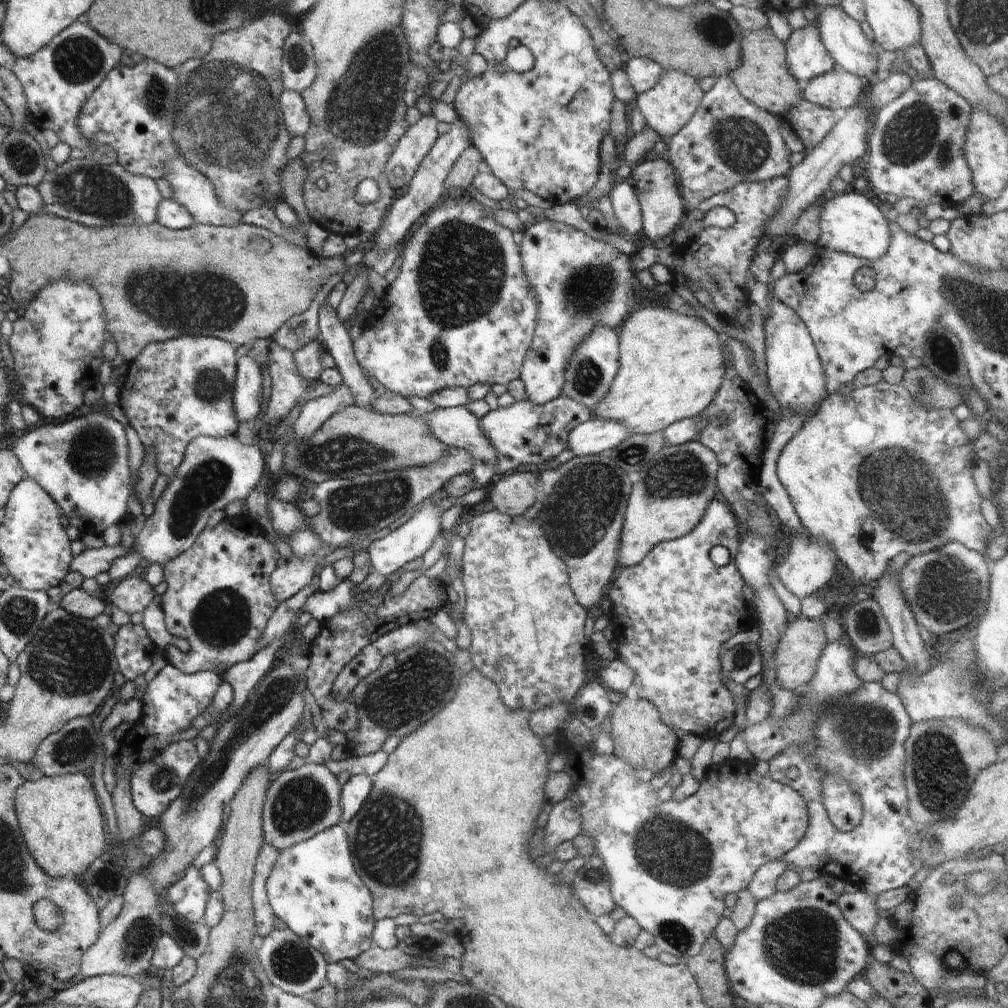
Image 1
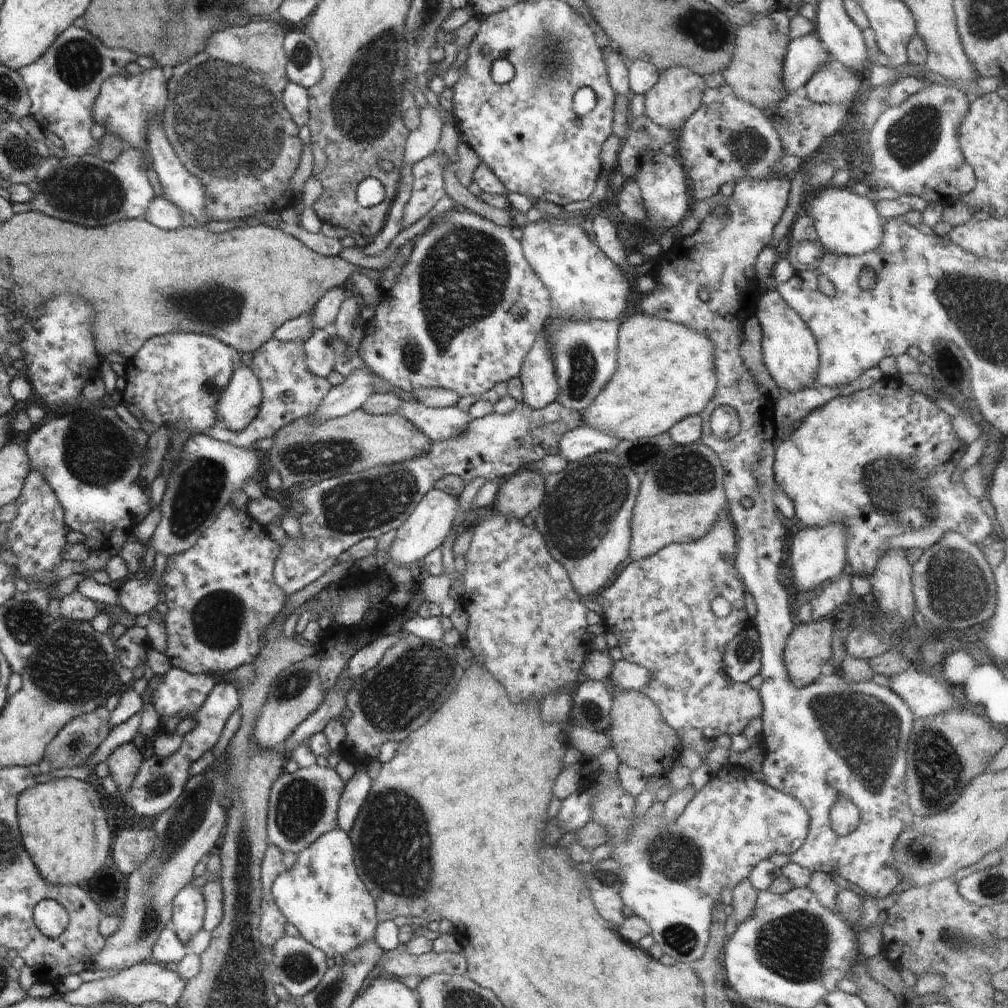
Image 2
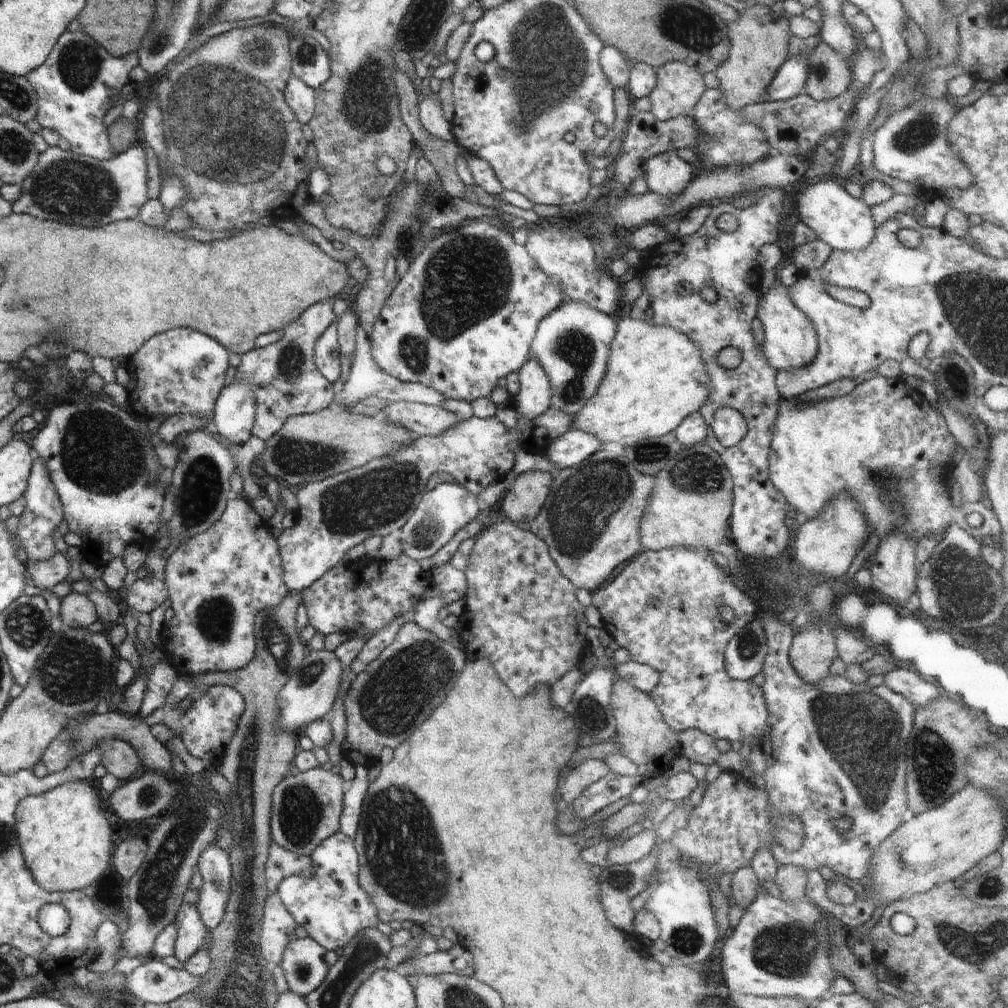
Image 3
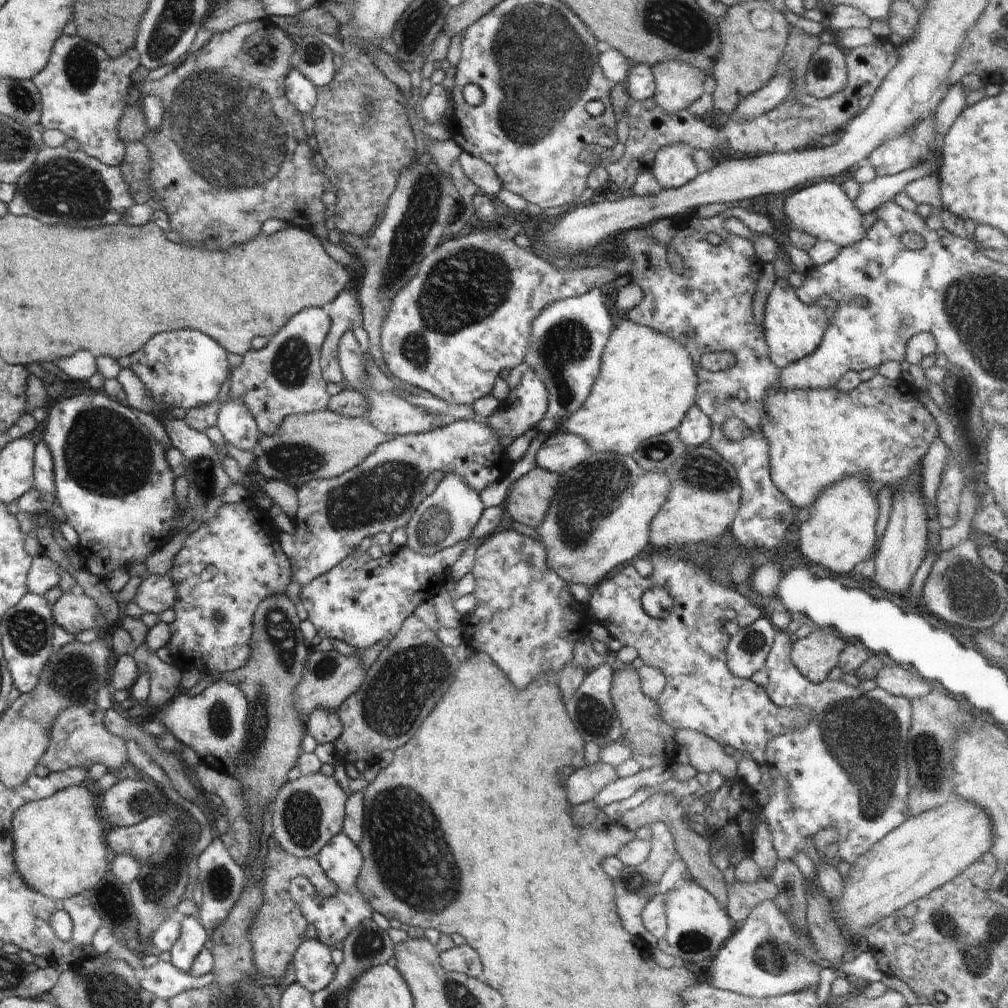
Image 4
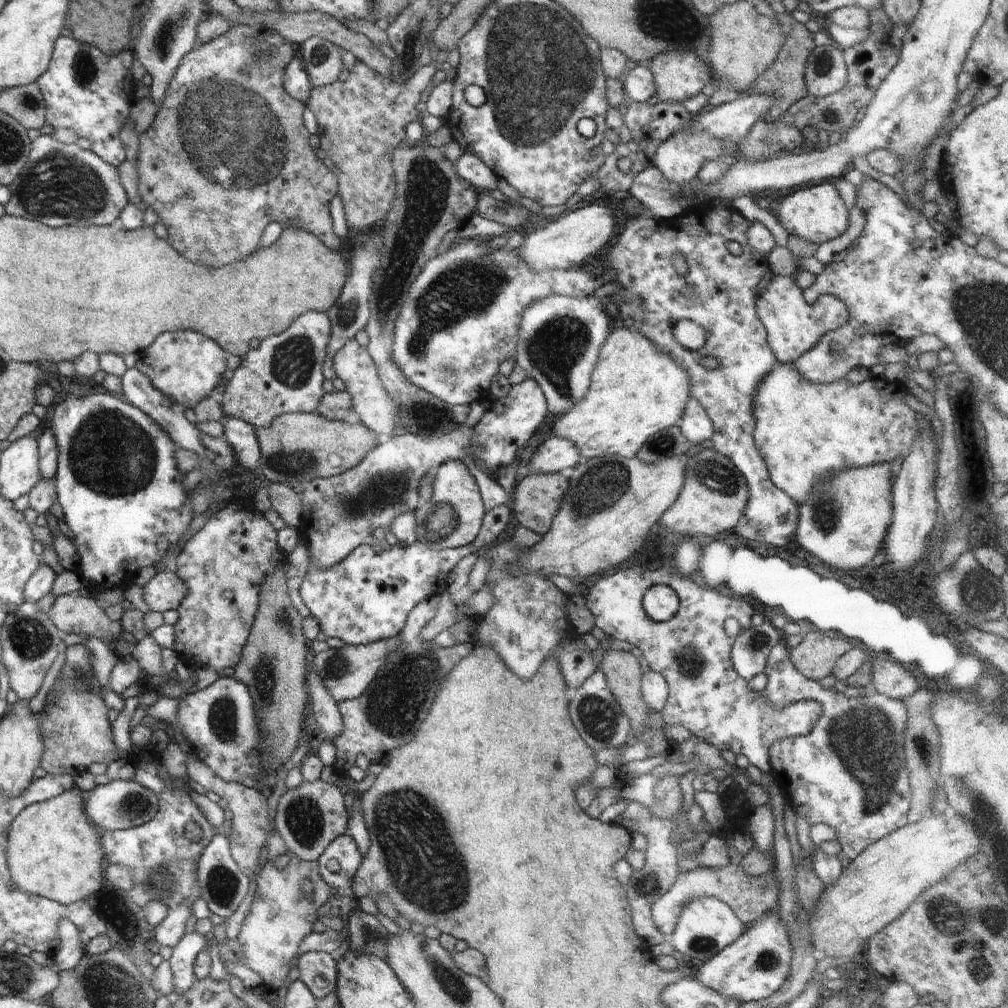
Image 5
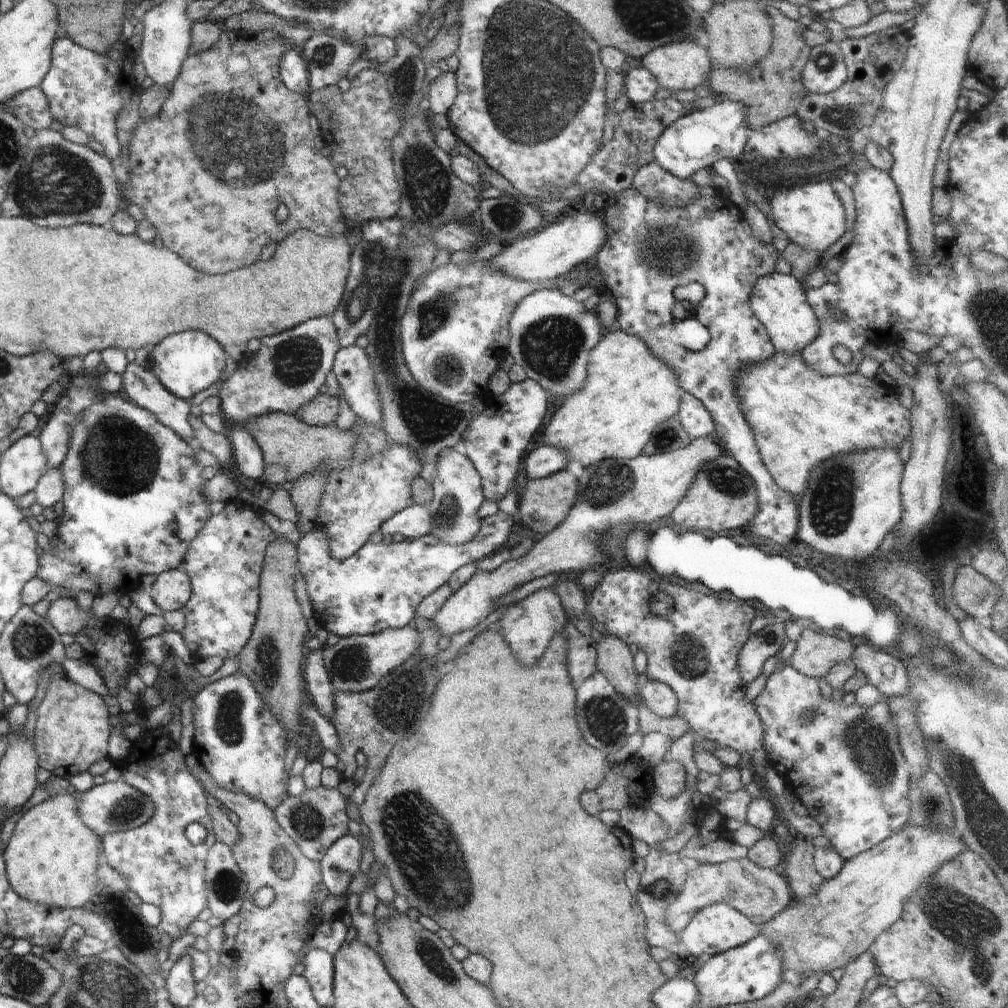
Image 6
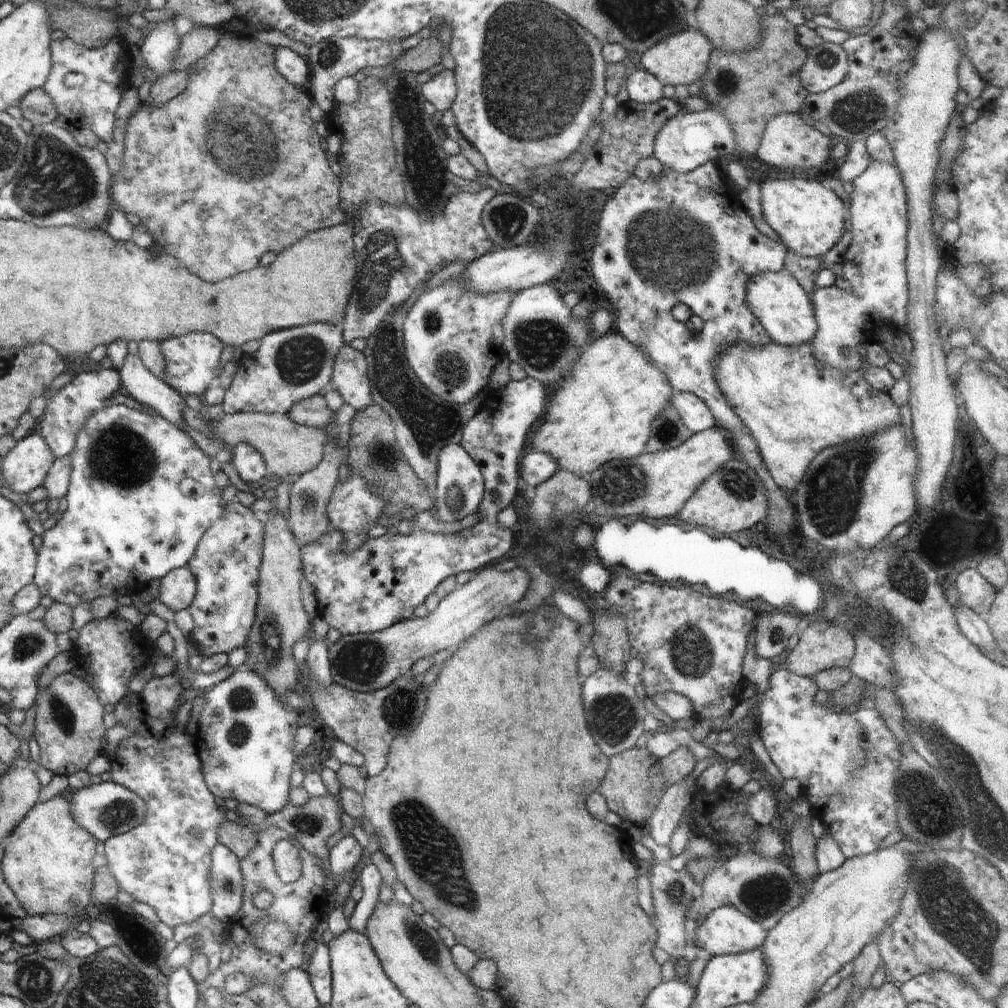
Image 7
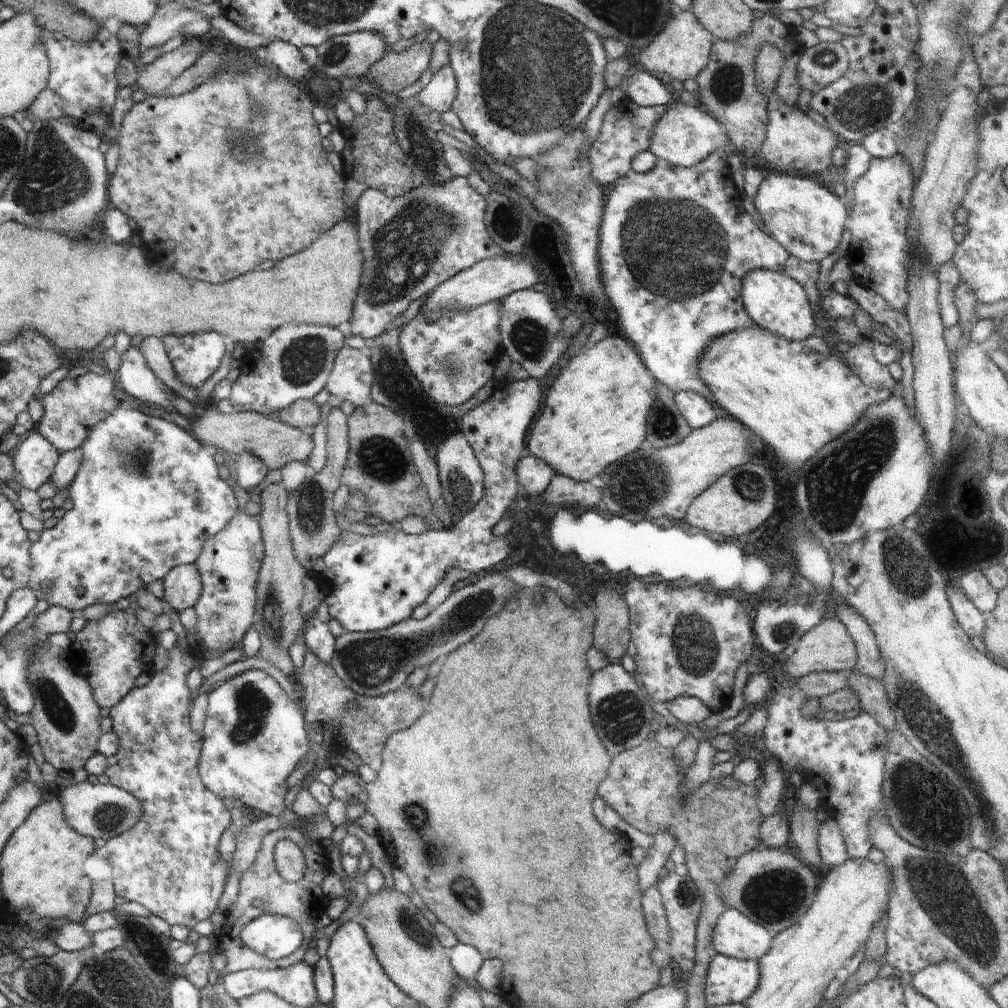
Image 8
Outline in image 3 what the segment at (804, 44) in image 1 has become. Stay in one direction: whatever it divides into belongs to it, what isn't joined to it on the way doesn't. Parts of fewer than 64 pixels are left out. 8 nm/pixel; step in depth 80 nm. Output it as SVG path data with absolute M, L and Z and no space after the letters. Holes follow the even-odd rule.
M811 54L794 58L788 56L768 85L766 101L785 101L800 94L808 76L810 57Z

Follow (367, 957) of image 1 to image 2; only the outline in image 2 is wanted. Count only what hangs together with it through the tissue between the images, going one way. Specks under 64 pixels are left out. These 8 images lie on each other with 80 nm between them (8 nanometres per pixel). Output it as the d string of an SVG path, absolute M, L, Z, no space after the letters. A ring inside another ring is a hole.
M398 950L386 951L378 965L392 976L420 974L429 977L436 973L464 976L467 972L467 960L464 952L437 953L431 951L423 955L400 954Z

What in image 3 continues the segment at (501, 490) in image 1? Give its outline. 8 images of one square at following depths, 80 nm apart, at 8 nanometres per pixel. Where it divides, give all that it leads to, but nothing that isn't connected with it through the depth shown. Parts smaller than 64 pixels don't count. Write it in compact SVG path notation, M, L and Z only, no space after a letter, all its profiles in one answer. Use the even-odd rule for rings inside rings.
M546 471L520 473L502 494L497 507L504 510L515 523L532 522L546 502L552 481L553 474Z

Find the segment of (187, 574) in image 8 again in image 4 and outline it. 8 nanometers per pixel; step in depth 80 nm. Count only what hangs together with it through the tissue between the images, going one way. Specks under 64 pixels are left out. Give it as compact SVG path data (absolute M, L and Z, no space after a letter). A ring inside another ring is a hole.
M150 575L142 579L131 602L136 603L143 612L159 615L176 600L177 586L168 575Z

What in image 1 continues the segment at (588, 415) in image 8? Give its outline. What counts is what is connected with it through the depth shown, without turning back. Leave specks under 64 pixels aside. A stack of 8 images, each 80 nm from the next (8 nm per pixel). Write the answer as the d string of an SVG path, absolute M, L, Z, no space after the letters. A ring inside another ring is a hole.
M659 307L636 310L617 329L619 367L609 391L592 414L623 424L631 433L649 435L673 422L698 418L712 402L725 373L723 336L698 317Z

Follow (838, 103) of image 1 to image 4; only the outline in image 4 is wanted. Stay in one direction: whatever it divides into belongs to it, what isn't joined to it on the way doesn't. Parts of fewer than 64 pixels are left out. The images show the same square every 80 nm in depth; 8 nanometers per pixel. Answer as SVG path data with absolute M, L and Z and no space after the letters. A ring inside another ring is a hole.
M835 41L821 43L807 66L805 93L825 99L847 85L846 51Z

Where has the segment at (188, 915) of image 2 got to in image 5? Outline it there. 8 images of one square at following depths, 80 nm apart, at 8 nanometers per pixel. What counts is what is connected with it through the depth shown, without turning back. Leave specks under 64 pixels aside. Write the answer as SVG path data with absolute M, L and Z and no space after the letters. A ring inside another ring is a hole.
M194 930L191 934L182 936L180 942L173 946L173 953L169 959L174 983L171 995L173 998L185 995L193 986L196 980L194 967L197 956L207 948L210 940L211 938L204 938Z

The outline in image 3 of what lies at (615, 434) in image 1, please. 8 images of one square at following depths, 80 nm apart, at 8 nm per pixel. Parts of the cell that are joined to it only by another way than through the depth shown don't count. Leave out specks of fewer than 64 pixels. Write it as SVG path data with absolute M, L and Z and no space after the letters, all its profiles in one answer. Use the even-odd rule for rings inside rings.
M570 428L564 434L558 436L556 440L552 441L552 444L547 448L544 455L550 460L550 462L556 464L556 468L559 472L562 469L580 464L582 460L592 456L592 454L601 448L602 443L593 434Z

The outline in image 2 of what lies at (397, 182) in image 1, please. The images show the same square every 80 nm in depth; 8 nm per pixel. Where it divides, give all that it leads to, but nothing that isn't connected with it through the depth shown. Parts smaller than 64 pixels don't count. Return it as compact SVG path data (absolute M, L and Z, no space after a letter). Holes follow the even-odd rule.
M430 103L420 110L420 124L414 130L409 131L406 139L403 166L413 165L435 152L442 127L446 122L440 111Z

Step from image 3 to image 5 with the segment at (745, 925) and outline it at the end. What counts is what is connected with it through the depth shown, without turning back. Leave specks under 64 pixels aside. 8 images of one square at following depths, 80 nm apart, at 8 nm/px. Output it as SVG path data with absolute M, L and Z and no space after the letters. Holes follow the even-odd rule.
M774 911L748 926L747 931L731 945L711 955L698 968L695 978L706 988L729 999L737 999L740 1004L759 1001L780 990L780 986L788 979L792 955L789 934Z

